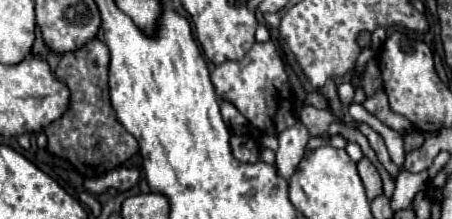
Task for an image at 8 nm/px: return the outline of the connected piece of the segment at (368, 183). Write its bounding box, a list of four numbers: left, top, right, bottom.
[357,157,383,199]

